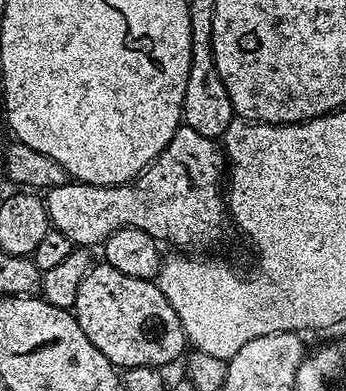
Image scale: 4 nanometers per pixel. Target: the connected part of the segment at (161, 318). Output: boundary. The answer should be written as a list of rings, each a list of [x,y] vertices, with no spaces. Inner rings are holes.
[[[102,263],[84,275],[76,291],[73,314],[80,331],[119,370],[132,367],[159,367],[183,356],[188,342],[177,324],[172,307],[153,280],[124,277],[116,267]]]

